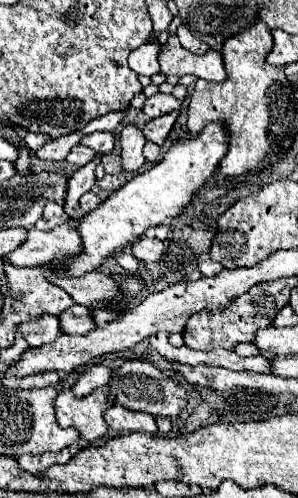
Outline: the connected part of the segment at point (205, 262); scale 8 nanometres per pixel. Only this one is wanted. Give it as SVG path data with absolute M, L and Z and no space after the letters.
M201 253L201 255L197 257L197 269L199 269L201 275L205 275L205 277L215 277L215 275L219 275L219 273L223 271L223 265L215 263L215 261L209 257L209 253Z

